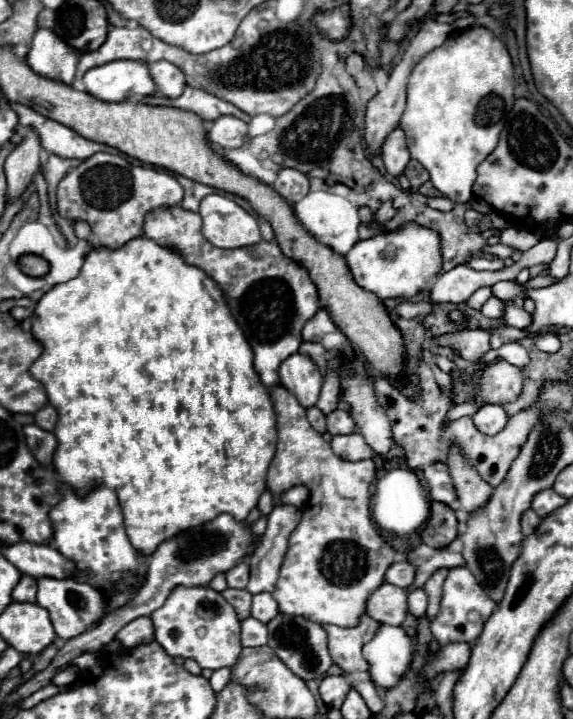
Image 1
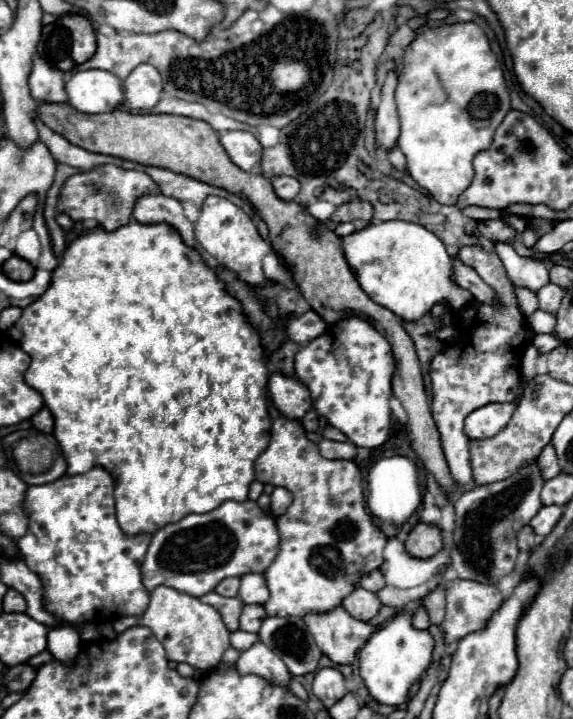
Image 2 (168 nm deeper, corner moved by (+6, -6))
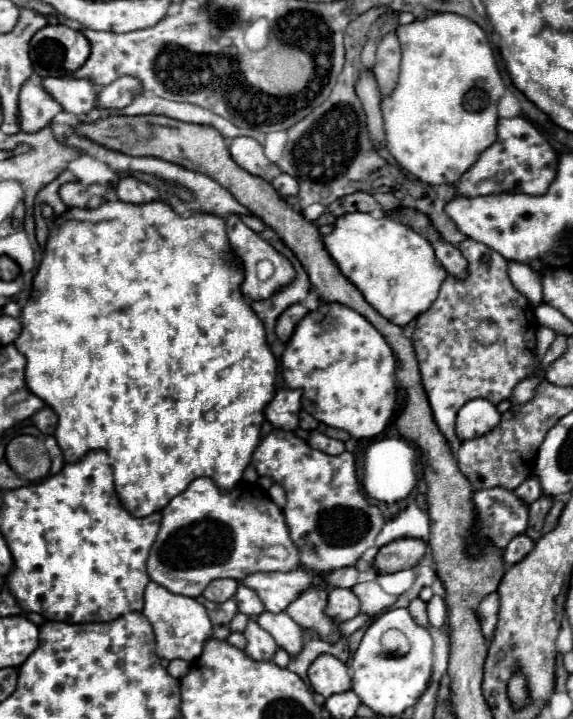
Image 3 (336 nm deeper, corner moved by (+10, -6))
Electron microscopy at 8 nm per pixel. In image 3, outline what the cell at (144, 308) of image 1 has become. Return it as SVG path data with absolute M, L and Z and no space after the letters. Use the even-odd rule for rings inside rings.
M120 200L104 202L94 210L70 208L50 230L50 238L44 250L42 264L34 276L32 296L22 308L20 324L22 332L16 338L14 346L20 354L26 356L26 384L40 396L56 414L58 426L54 438L64 454L64 460L74 464L84 458L90 450L106 450L114 460L114 484L120 504L134 516L146 518L154 512L160 512L168 502L184 492L194 478L212 478L220 492L230 492L240 482L244 470L252 462L252 452L260 444L260 428L264 422L264 408L272 402L274 382L276 382L276 358L266 344L264 324L254 314L254 310L242 300L240 292L242 270L232 256L226 222L220 216L212 214L194 214L182 218L174 208L162 200L148 204L126 204Z

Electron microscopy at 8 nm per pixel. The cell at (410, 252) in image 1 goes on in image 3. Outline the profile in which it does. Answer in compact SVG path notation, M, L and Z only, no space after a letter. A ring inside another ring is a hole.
M364 212L344 214L334 222L334 230L324 236L324 244L340 272L396 326L406 326L428 310L442 282L448 278L448 272L434 256L432 244L420 232L390 216L374 218Z

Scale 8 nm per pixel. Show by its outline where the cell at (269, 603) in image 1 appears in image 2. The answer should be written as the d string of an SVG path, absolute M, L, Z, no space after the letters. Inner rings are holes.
M248 604L248 606L244 606L244 612L240 616L240 630L256 634L260 630L260 624L264 622L264 618L266 618L266 612L260 604Z

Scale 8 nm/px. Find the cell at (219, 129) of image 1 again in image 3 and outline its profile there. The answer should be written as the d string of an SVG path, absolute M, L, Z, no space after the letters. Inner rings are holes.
M238 136L228 146L230 156L234 162L254 176L262 176L264 170L270 166L270 160L264 156L264 148L248 136Z

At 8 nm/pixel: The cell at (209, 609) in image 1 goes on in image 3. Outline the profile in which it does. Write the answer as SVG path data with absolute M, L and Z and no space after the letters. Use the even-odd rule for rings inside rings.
M150 582L146 586L144 598L146 598L146 604L144 604L142 612L154 628L156 654L166 660L180 658L186 662L194 662L200 656L200 652L204 650L204 644L212 638L212 622L208 620L206 608L200 602L196 602L194 598L172 594L170 590L166 590L164 586L160 586L156 582Z

